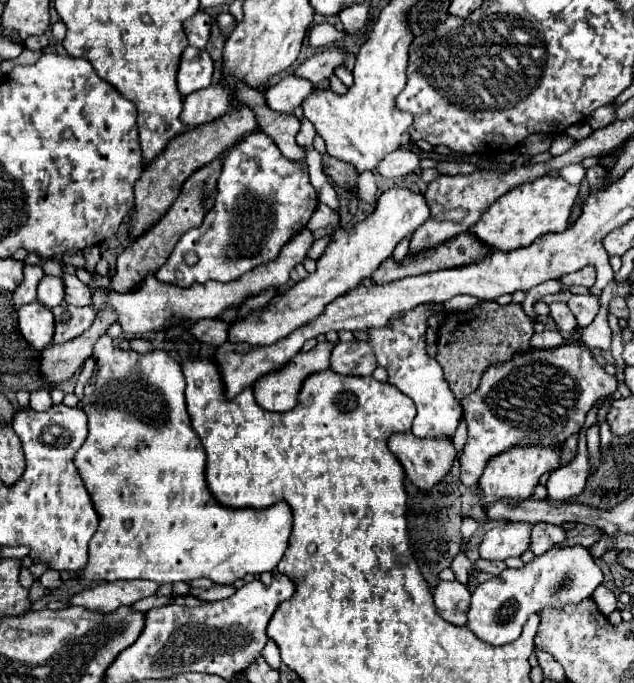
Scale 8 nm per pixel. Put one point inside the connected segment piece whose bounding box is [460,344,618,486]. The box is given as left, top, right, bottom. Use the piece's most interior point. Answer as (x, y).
(543, 396)

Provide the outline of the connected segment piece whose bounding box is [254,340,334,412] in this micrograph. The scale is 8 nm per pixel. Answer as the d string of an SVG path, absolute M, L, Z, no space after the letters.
M322 342L320 346L312 348L310 352L296 354L282 370L270 372L262 376L262 380L254 382L254 396L256 402L270 410L270 412L286 412L294 408L298 388L308 374L328 370L330 368L330 354L334 344Z

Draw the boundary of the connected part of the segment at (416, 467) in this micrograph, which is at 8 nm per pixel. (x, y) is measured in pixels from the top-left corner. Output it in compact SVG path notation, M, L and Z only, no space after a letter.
M394 432L388 438L388 448L400 460L400 464L406 472L406 478L422 490L430 490L436 482L440 482L452 468L452 462L456 460L456 454L458 454L454 448L452 436L416 438L412 432Z

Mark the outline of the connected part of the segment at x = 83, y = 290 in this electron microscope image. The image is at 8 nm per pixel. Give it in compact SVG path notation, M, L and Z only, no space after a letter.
M64 274L62 282L64 282L64 290L66 290L66 296L64 296L66 304L74 304L74 306L90 304L90 288L84 282L80 282L74 274Z

